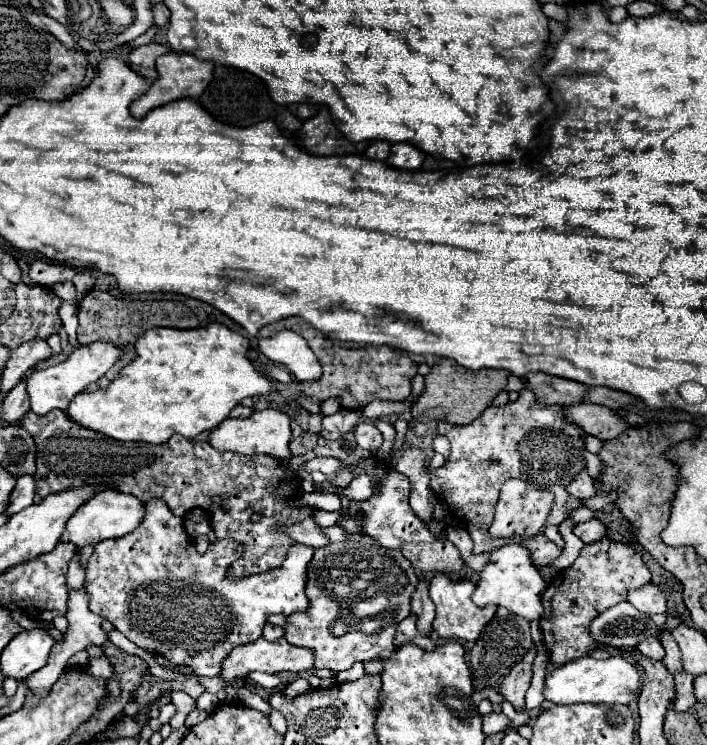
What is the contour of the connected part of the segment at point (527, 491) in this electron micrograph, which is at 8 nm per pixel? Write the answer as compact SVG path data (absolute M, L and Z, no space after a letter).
M508 480L500 490L500 500L496 504L496 516L490 526L492 538L532 538L540 532L540 528L546 524L547 517L551 510L554 496L548 490L540 490L530 486L524 480Z

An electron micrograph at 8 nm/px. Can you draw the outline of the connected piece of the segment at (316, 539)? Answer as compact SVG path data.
M306 518L304 522L300 522L300 524L296 524L296 526L290 526L286 532L288 532L296 542L308 544L308 546L312 546L312 548L324 548L324 546L330 544L328 536L324 534L324 528L318 526L318 524L314 522L314 518Z

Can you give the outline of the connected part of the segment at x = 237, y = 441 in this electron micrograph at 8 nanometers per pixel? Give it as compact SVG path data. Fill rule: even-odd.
M266 408L262 412L254 410L250 418L244 420L230 420L226 418L216 430L210 432L208 442L216 448L216 450L230 450L230 452L238 452L238 454L272 454L280 460L290 458L290 438L292 438L292 428L290 428L290 414L284 410L276 410L276 408Z

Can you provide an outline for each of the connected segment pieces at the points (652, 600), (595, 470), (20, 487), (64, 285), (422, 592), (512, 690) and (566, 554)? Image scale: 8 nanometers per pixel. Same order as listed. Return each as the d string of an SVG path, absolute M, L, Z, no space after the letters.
M656 584L628 592L628 602L644 614L666 614L666 598Z
M586 452L584 454L586 458L586 472L596 480L596 478L600 478L600 470L604 470L604 466L600 466L600 458L596 456L596 454L590 454L590 452Z
M24 474L18 478L16 482L16 488L10 496L10 506L6 510L6 516L12 516L24 508L28 508L34 500L34 494L36 494L36 482L34 482L34 476L30 474Z
M58 282L52 286L52 290L62 298L62 300L68 300L70 304L74 304L76 300L76 288L72 282Z
M420 580L416 592L412 594L412 614L418 618L416 628L424 636L430 636L432 620L434 620L434 602L428 596L428 582L426 580Z
M530 648L528 654L510 670L510 674L500 684L500 694L514 708L524 708L524 694L526 694L526 690L530 686L534 656L536 656L536 652L534 652L534 648Z
M567 518L560 524L560 534L564 538L566 546L564 546L562 554L558 556L558 560L549 564L552 569L568 568L574 562L574 558L580 554L580 550L584 548L584 542L572 530L575 524L571 518Z

